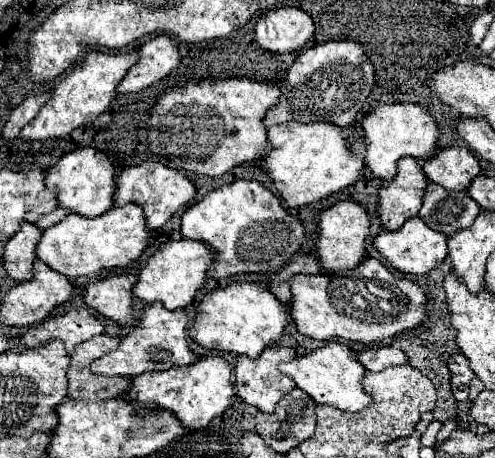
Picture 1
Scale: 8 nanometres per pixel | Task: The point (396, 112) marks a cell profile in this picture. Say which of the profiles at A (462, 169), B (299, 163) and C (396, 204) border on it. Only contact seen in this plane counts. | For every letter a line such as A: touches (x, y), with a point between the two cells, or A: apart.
A: touches (432, 156)
B: touches (365, 144)
C: touches (397, 165)

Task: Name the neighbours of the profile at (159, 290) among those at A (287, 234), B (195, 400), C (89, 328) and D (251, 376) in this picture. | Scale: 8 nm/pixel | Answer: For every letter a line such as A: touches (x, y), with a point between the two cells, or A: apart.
A: touches (208, 247)
B: apart
C: apart
D: apart

